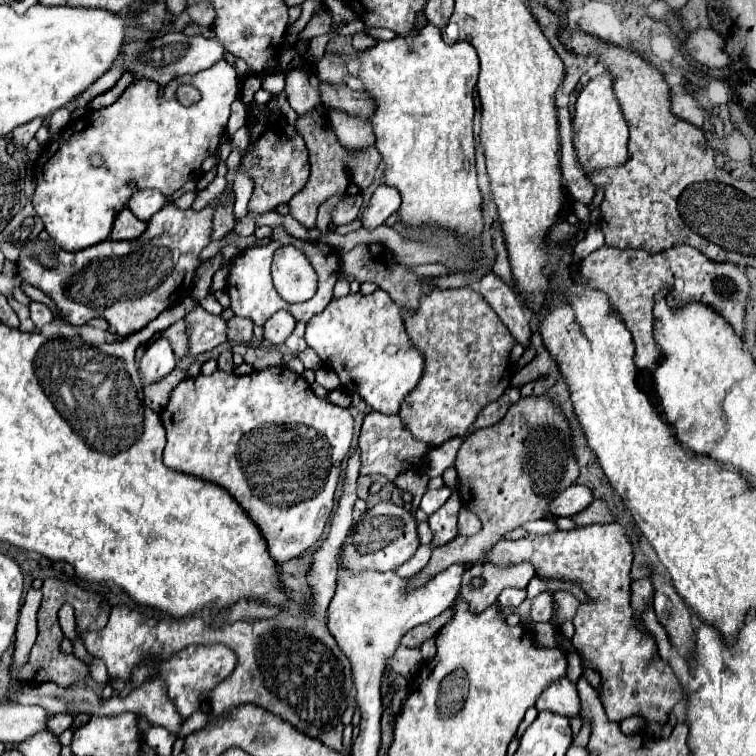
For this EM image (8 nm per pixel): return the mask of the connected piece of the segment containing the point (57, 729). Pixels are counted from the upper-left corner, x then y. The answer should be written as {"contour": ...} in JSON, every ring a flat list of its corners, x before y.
{"contour":[[76,714,49,715,47,727,58,737,62,732,71,727,75,716]]}

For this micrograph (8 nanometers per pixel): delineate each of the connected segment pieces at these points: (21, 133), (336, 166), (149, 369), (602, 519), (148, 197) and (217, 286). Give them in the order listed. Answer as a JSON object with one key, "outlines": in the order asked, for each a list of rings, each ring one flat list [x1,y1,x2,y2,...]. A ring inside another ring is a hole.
{"outlines":[[[35,118,35,120,27,122,27,124,17,126,17,128,11,132,11,134,13,134,13,142,15,142,15,144,19,144,19,146,27,146,27,144,29,144,29,140,33,140,35,132,41,128,41,122,43,122,43,120]],[[319,110,311,112,311,116,303,116,297,120,297,132,303,136,307,148,309,148,309,162,311,162,311,176,309,176,309,182,307,186,297,192,291,200,289,200,289,214,303,226,307,228,315,228,315,218,317,218,317,208,319,204,333,196,335,192,345,192,349,188,349,182,351,182,351,172,353,172,353,178,355,178,355,186,359,190,365,190,371,182,373,182,373,176,375,176,375,170,377,170,377,164,381,160,381,154,379,150,373,146,373,148,367,148,359,154,353,154,353,152,347,152,337,136,331,132,331,124,329,120,325,118,325,114,321,114]],[[159,332,155,340,145,346,145,354,139,362,139,370,143,372,143,382,149,384,167,376,175,368,175,362,177,360,169,344,169,338,165,338,163,332]],[[595,500,589,508,585,508,579,514,575,514,573,520,577,522,577,526,589,526,589,524,615,522,615,516,611,514,611,510,609,510,609,506,607,506,605,500]],[[139,190,133,194,133,200,129,200,129,210,139,218,139,220,149,220,153,214,157,214,165,204,167,196,163,196,159,190]],[[227,262,225,266,221,266,221,268,219,268,219,272,213,276,213,282,211,282,211,292,225,290,225,286,227,286,227,278,229,278,229,270,231,270,229,262]]]}

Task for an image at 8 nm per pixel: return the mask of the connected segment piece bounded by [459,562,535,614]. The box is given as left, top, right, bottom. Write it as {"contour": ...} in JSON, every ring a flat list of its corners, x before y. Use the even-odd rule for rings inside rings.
{"contour":[[493,562,475,564,463,574,463,588,459,598,467,600,471,612,479,614,491,604,505,588,525,588,535,576,535,568,529,562,499,566]]}

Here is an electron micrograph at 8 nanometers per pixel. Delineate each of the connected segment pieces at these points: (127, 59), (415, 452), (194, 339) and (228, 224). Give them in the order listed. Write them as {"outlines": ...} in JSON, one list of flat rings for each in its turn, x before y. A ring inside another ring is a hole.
{"outlines":[[[169,32,165,36,147,40,147,42,129,42,121,52,121,62,125,70,135,74,135,80,149,78,159,80,161,86,167,84,167,80,173,80,175,76,183,74,197,74,201,70,211,68,215,62,225,60,227,44,219,38,205,38,205,36,185,36,181,32]],[[369,412,363,420,363,428,359,434,361,448,361,474,381,474,387,480,395,482,395,478,407,470,423,470,425,458,433,446,413,438,409,428,401,422,401,418,385,416,381,412]],[[203,308,187,314,191,332,191,356,213,350,215,346,227,342,227,322,221,316,213,316]],[[229,202,227,206,221,206,221,208,217,210,217,214,215,214,215,218,213,218,213,234,211,234,213,240,221,240,227,232,233,230,235,218,233,218,231,208,233,208,233,202]]]}

